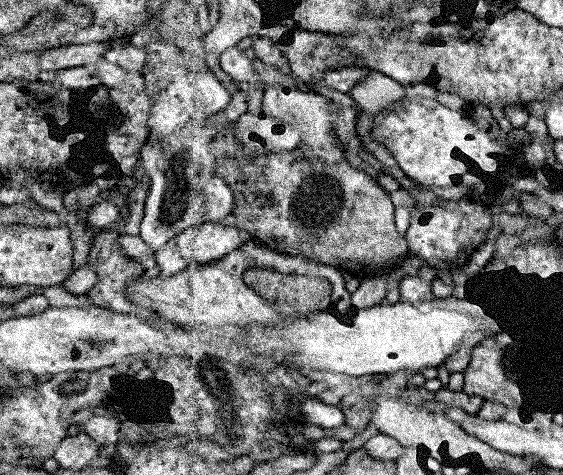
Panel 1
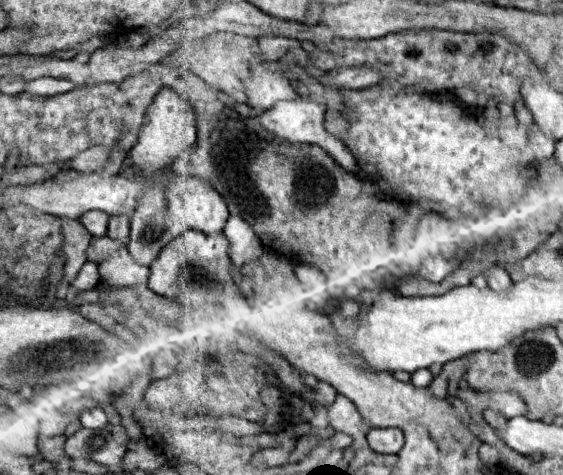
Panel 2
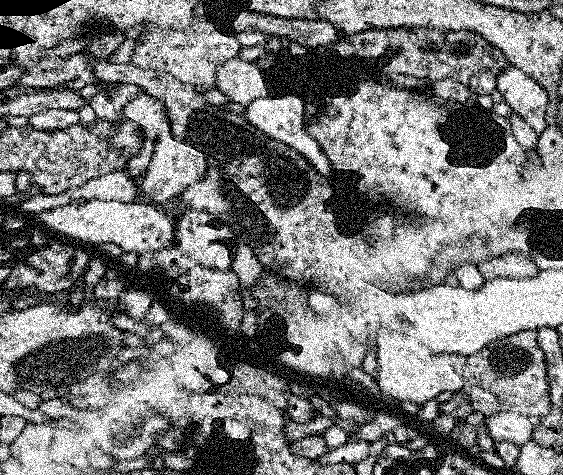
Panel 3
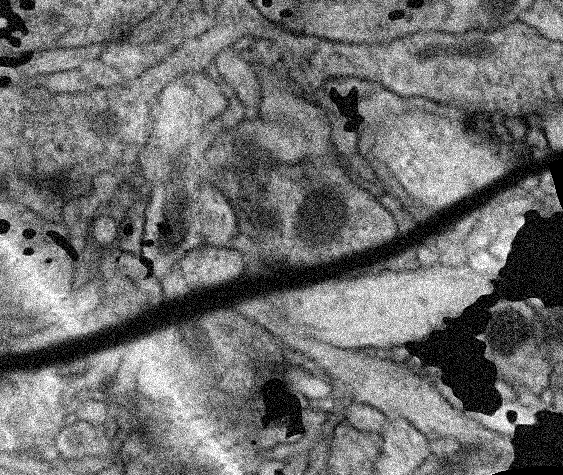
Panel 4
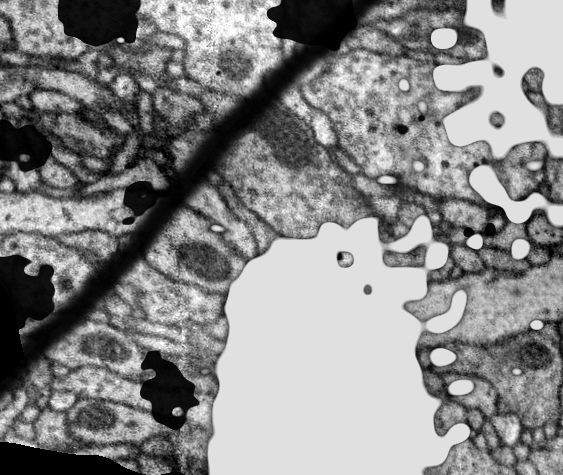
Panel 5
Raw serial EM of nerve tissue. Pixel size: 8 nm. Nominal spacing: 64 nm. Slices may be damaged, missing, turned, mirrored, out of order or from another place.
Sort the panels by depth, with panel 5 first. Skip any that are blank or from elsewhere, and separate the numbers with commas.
5, 3, 2, 4, 1

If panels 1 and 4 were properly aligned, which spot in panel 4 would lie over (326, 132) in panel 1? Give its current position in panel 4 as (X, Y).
(327, 148)

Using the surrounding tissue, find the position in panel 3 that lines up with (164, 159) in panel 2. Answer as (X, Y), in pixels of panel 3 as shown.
(174, 188)

